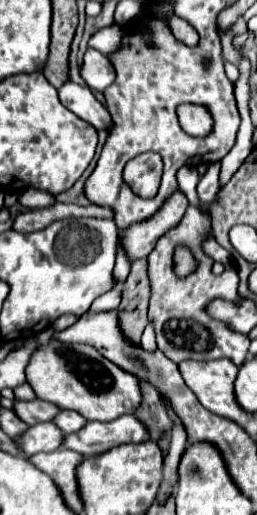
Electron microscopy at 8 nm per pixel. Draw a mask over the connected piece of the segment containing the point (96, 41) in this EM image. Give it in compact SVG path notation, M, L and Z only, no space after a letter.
M114 24L114 26L108 26L108 28L98 30L98 32L90 38L88 46L96 48L96 50L102 52L102 54L110 54L110 52L114 52L114 50L120 46L120 38L122 38L122 36L124 36L124 30L122 30L118 24Z

